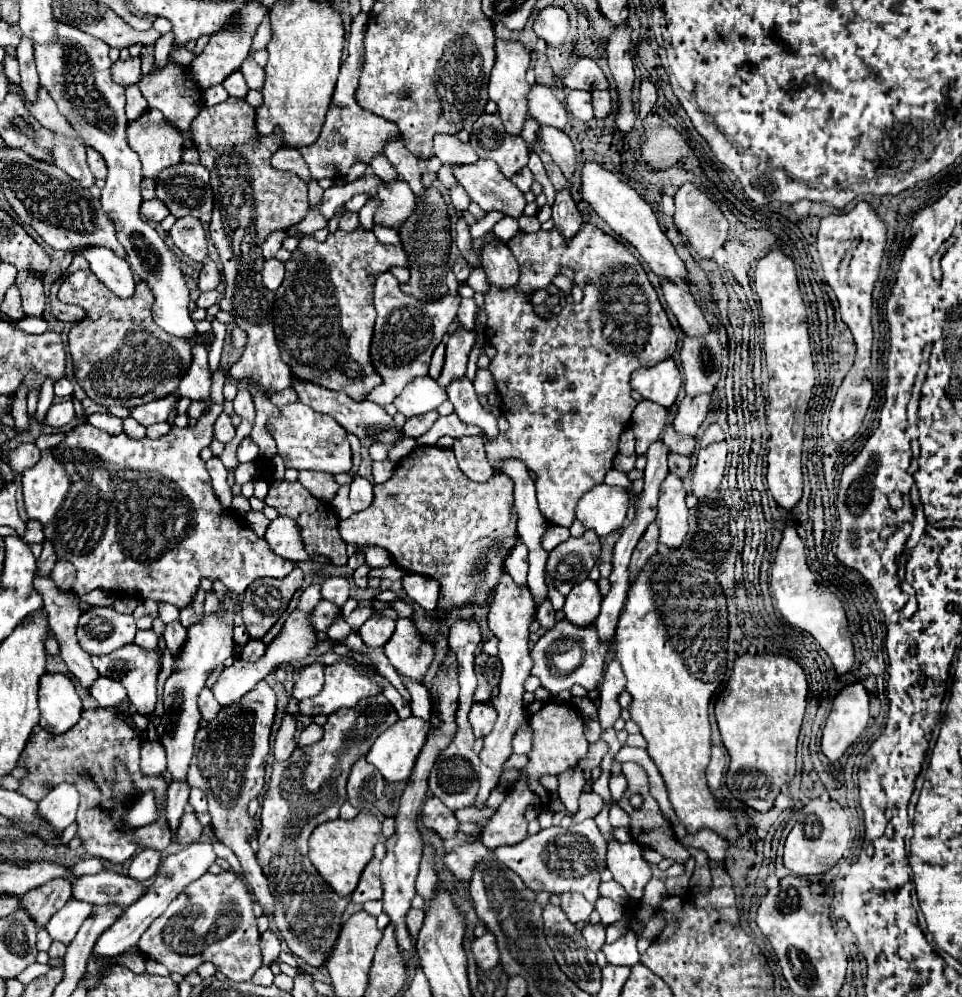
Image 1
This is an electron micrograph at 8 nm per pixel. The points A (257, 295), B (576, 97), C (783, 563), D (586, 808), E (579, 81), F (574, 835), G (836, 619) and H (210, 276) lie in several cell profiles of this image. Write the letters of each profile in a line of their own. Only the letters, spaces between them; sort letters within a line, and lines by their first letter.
A
B
C G
D
E
F
H

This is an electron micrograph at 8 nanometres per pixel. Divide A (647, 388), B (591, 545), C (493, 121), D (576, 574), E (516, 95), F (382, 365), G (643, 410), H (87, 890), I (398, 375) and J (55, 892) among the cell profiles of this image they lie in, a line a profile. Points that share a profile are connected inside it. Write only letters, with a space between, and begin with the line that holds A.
A
B D
C
E
F I
G
H
J

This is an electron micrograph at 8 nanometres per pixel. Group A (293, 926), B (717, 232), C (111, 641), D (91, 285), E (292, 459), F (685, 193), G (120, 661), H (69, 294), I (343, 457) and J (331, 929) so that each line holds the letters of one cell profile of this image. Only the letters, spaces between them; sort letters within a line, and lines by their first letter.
A J
B F
C
D H
E I
G

